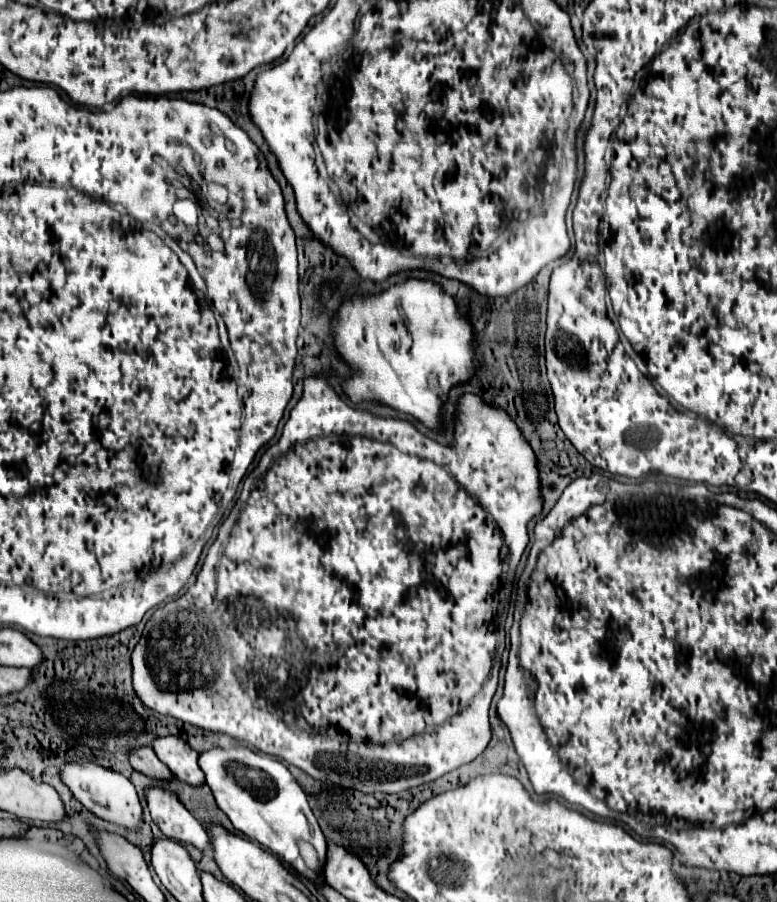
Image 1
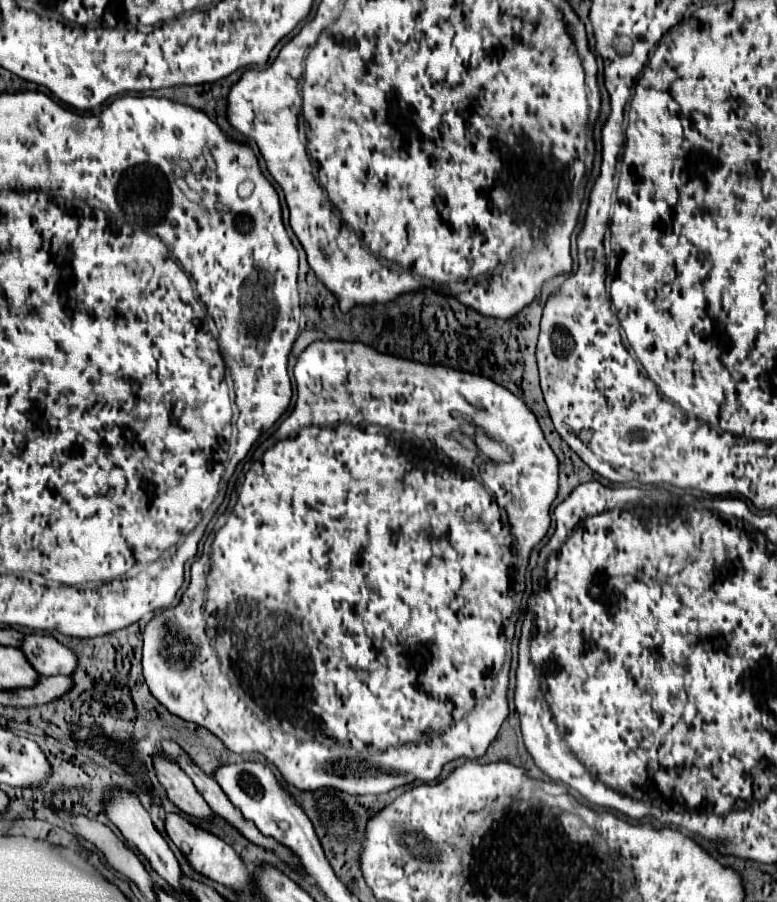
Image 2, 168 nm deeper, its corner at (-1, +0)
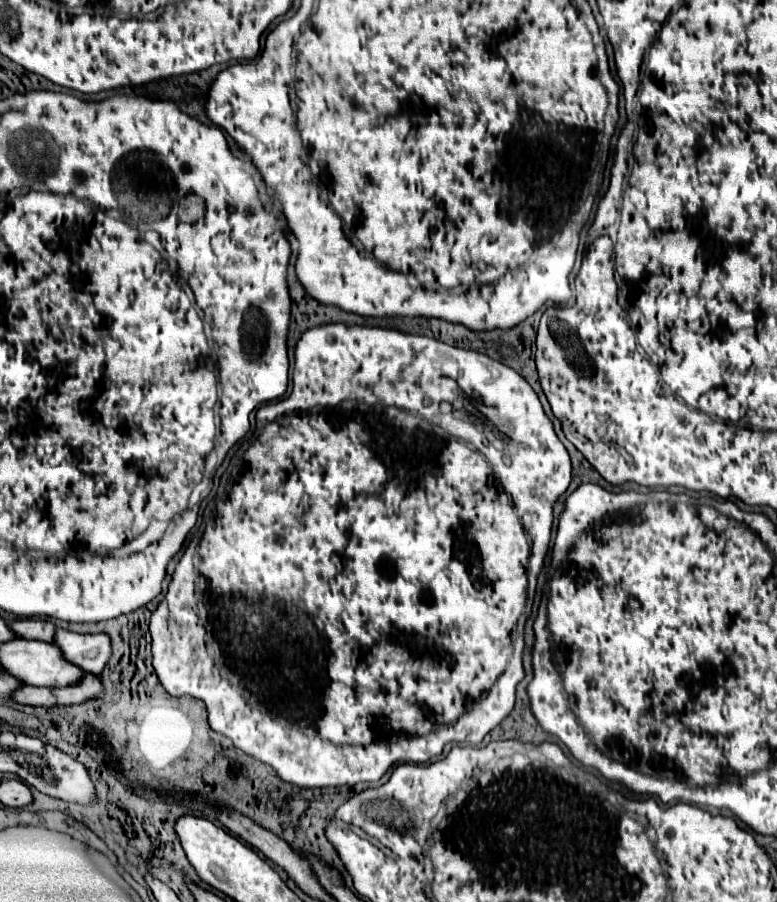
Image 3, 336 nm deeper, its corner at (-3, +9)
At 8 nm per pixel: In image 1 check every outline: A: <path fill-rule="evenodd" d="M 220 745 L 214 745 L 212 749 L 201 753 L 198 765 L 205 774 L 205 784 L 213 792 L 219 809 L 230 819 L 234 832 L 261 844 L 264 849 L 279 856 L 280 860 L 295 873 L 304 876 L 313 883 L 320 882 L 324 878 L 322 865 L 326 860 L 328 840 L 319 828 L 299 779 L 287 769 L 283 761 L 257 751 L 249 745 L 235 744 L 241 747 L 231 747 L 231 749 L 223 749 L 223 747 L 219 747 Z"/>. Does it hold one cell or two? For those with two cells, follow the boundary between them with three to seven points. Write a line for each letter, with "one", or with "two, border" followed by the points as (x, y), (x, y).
A: one

